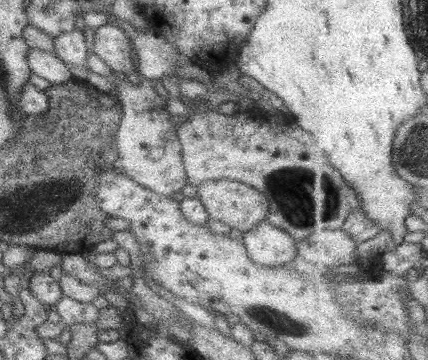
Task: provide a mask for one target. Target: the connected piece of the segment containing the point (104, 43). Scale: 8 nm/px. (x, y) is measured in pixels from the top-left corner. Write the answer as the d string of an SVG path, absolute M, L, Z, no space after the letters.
M111 22L96 29L94 36L94 54L97 54L107 66L113 70L131 75L135 72L135 64L131 57L130 38L127 33Z

